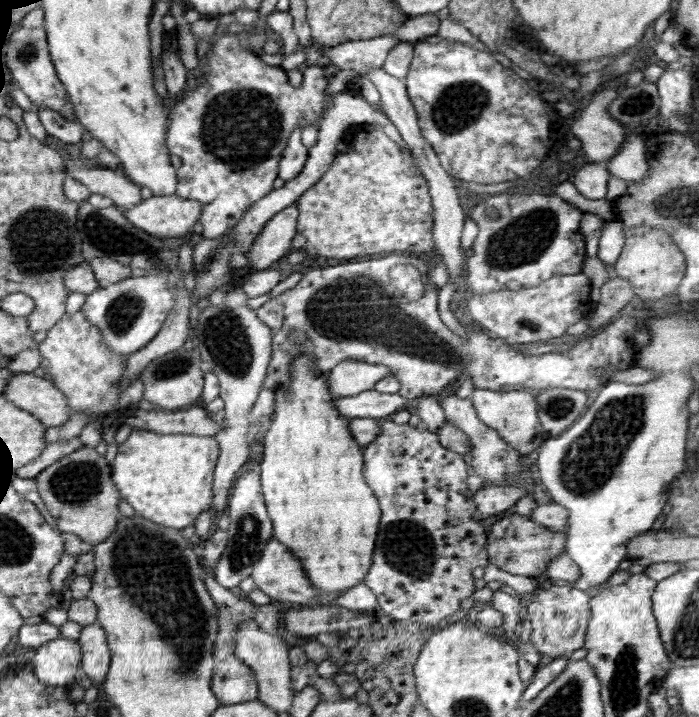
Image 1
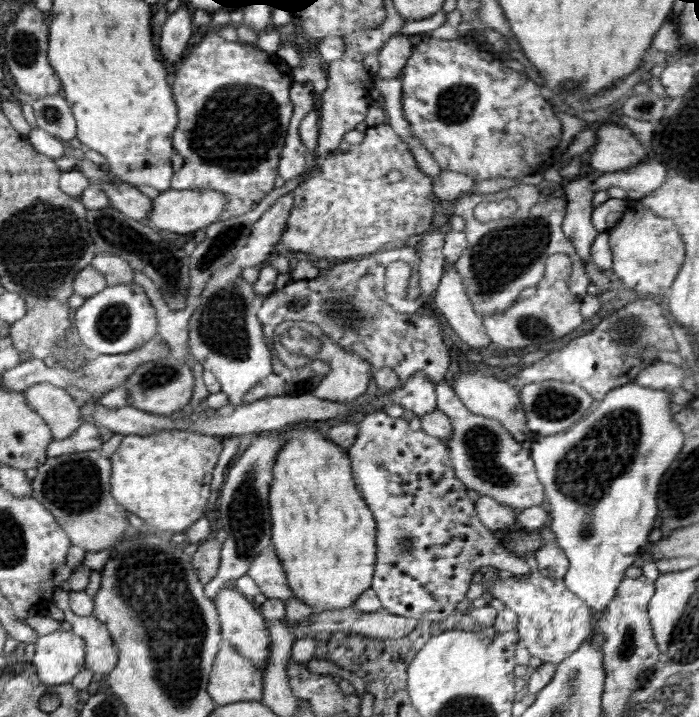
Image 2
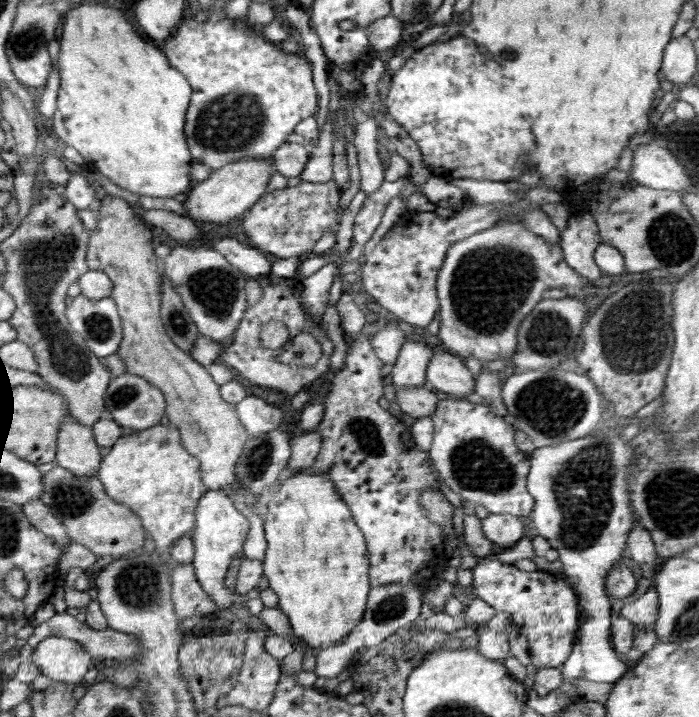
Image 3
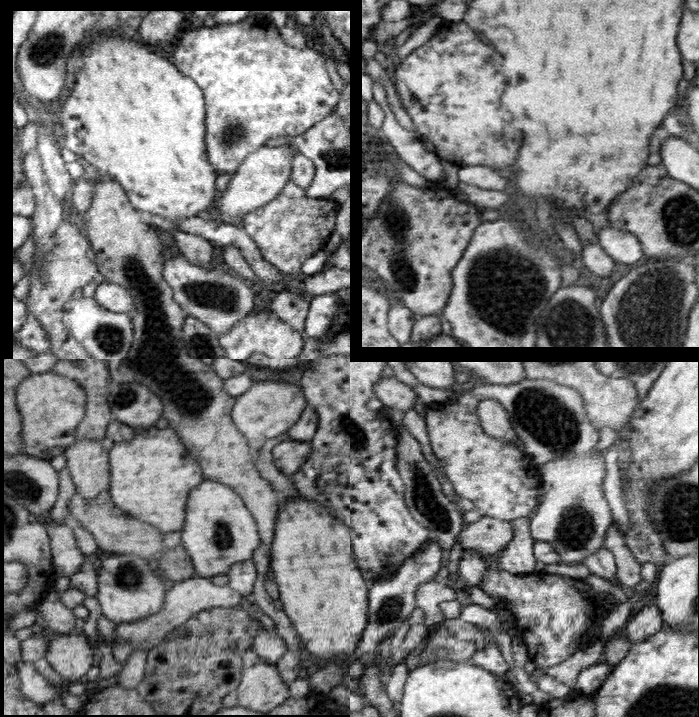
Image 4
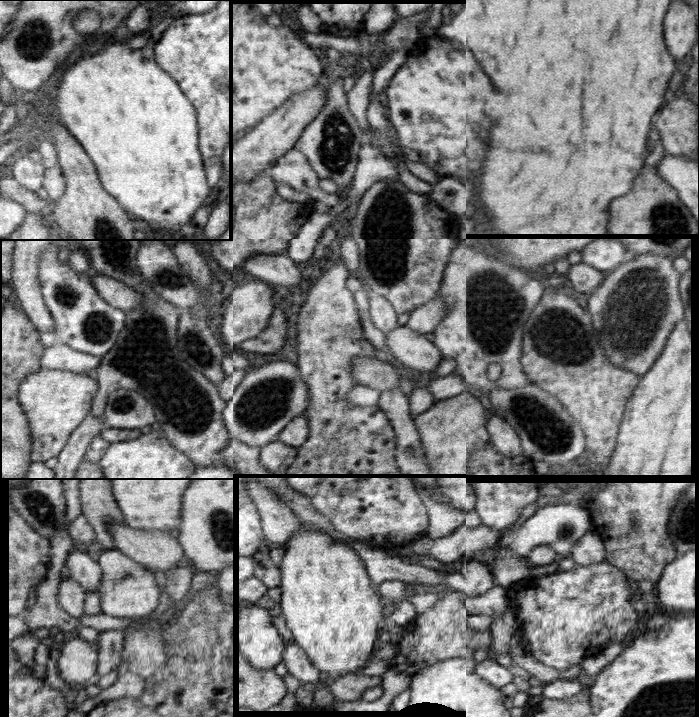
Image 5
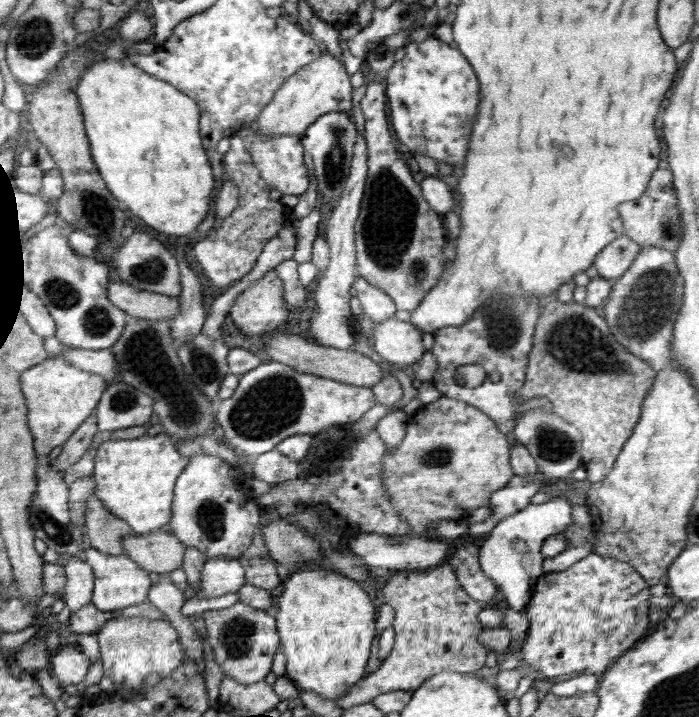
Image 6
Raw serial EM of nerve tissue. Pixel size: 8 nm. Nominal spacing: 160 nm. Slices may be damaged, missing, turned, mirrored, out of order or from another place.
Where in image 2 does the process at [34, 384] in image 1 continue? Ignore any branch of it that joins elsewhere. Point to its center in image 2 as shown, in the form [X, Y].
[57, 407]

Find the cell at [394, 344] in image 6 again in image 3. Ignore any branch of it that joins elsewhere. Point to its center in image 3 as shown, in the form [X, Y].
[451, 378]

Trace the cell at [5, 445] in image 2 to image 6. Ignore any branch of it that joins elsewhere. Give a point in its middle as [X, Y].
[61, 398]

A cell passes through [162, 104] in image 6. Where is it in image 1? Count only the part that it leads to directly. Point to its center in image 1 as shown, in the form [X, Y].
[96, 16]

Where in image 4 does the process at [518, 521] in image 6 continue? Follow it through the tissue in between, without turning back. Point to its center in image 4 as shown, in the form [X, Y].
[572, 515]

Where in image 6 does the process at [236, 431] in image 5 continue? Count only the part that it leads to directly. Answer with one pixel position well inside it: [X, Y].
[272, 402]

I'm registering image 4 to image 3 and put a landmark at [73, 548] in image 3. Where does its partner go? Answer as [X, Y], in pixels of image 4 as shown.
[77, 545]

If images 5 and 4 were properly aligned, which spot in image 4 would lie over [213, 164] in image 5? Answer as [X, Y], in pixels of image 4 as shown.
[230, 174]

